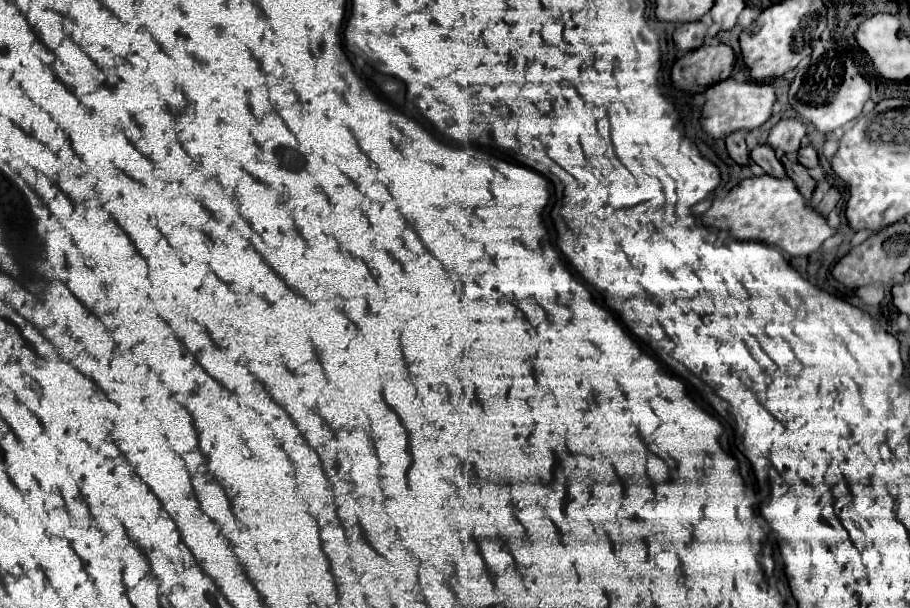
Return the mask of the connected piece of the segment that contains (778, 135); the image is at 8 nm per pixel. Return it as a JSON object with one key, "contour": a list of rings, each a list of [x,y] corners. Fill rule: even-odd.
{"contour":[[[784,118],[780,120],[768,136],[768,144],[780,154],[794,154],[800,148],[802,138],[808,134],[806,124],[800,118]]]}

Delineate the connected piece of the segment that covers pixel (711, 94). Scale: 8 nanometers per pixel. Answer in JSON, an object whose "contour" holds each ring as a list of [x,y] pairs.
{"contour":[[[728,78],[706,90],[706,104],[702,108],[702,128],[714,136],[726,136],[736,130],[752,130],[762,126],[772,116],[772,106],[776,102],[776,88],[766,82],[738,82]]]}

